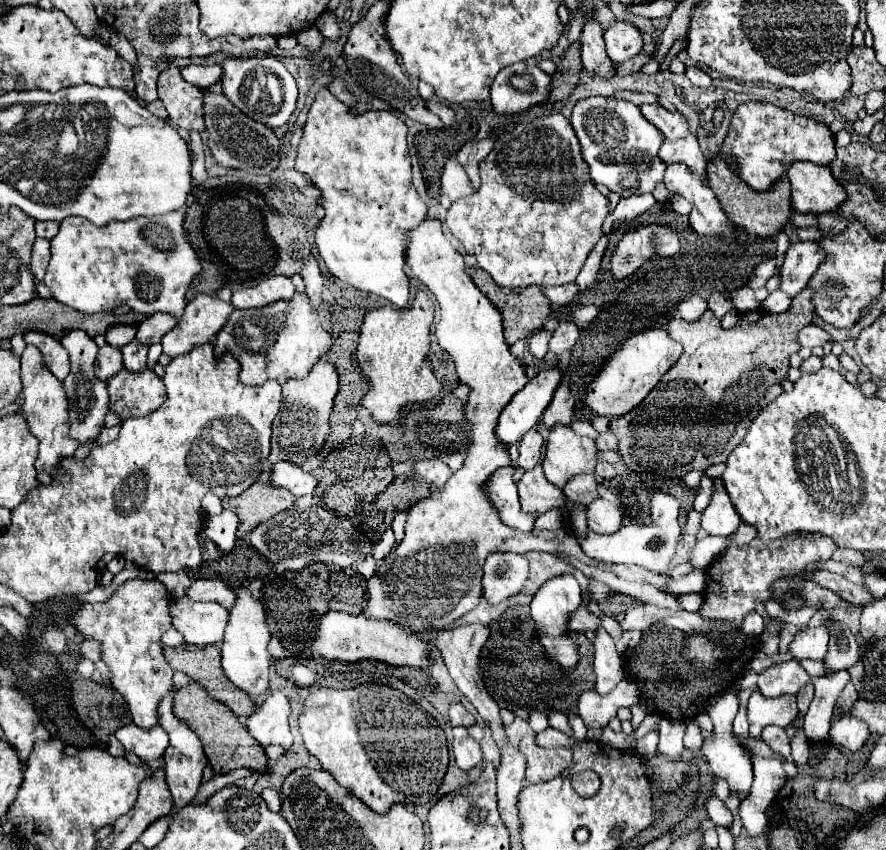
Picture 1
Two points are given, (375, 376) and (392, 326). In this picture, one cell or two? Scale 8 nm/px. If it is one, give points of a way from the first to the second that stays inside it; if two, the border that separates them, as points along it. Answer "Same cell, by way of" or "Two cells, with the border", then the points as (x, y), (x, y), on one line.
Same cell, by way of (394, 351)

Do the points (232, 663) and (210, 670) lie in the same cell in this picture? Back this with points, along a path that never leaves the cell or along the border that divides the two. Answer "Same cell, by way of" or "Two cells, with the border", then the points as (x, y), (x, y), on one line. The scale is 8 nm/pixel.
Two cells, with the border (220, 646), (221, 665), (224, 669), (225, 677), (228, 677), (228, 680), (234, 686), (244, 690), (254, 701)

